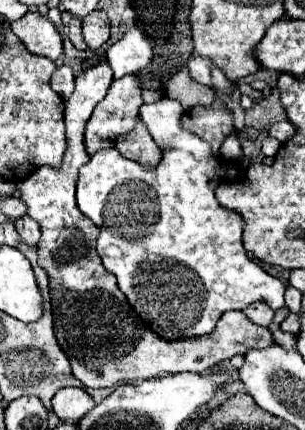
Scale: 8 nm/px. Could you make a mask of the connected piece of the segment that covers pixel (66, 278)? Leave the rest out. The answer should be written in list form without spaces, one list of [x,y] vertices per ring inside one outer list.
[[[99,63],[99,65],[95,65],[95,67],[91,67],[91,69],[87,69],[87,71],[83,71],[83,73],[79,73],[77,77],[75,77],[75,91],[71,93],[71,97],[65,101],[65,125],[67,125],[67,151],[65,151],[65,155],[63,155],[63,165],[61,165],[61,169],[51,169],[51,167],[39,167],[39,169],[35,169],[23,183],[19,183],[17,185],[17,189],[21,191],[21,199],[23,199],[23,203],[27,205],[27,213],[29,213],[29,217],[33,217],[39,225],[41,225],[41,241],[39,241],[39,245],[37,245],[37,255],[39,255],[39,267],[43,267],[45,271],[47,271],[47,275],[49,275],[49,287],[51,287],[51,307],[53,307],[53,319],[55,319],[55,337],[57,337],[57,343],[59,343],[59,347],[63,347],[63,353],[67,355],[67,359],[69,359],[69,363],[71,363],[71,371],[73,371],[73,375],[75,375],[75,379],[79,379],[85,387],[93,387],[93,389],[97,389],[97,387],[113,387],[113,385],[117,385],[117,383],[123,383],[123,381],[137,381],[137,379],[151,379],[151,377],[159,377],[159,375],[165,375],[165,373],[183,373],[183,371],[191,371],[191,373],[203,373],[203,371],[207,371],[209,367],[213,367],[213,365],[217,365],[219,361],[223,361],[223,359],[231,359],[233,355],[237,355],[237,353],[241,353],[241,355],[245,355],[247,351],[251,351],[251,347],[255,347],[255,349],[263,349],[263,347],[271,347],[271,343],[275,343],[275,339],[273,339],[273,333],[267,329],[267,327],[259,327],[259,325],[255,325],[255,323],[251,323],[251,319],[247,319],[245,315],[243,315],[243,311],[227,311],[227,313],[223,313],[221,315],[221,319],[219,319],[219,323],[217,323],[217,327],[215,327],[215,331],[209,335],[209,337],[201,337],[201,339],[179,339],[179,341],[165,341],[165,339],[159,339],[153,331],[149,331],[147,329],[147,325],[137,317],[137,313],[131,309],[131,305],[127,303],[127,299],[125,299],[125,295],[119,291],[119,287],[117,287],[117,281],[115,281],[115,277],[103,267],[103,263],[101,263],[101,259],[99,259],[99,255],[97,255],[97,251],[95,251],[95,239],[97,239],[97,235],[99,235],[99,229],[85,217],[85,215],[81,215],[81,211],[77,209],[77,201],[75,201],[75,185],[77,185],[77,175],[79,175],[79,167],[81,165],[85,165],[87,161],[89,161],[89,157],[87,157],[87,149],[85,149],[85,143],[83,143],[83,131],[85,131],[85,125],[87,125],[87,119],[91,117],[91,113],[93,113],[93,109],[95,109],[95,105],[105,97],[105,93],[109,91],[109,85],[111,85],[111,81],[113,81],[113,71],[111,71],[111,67],[107,65],[107,63]]]

